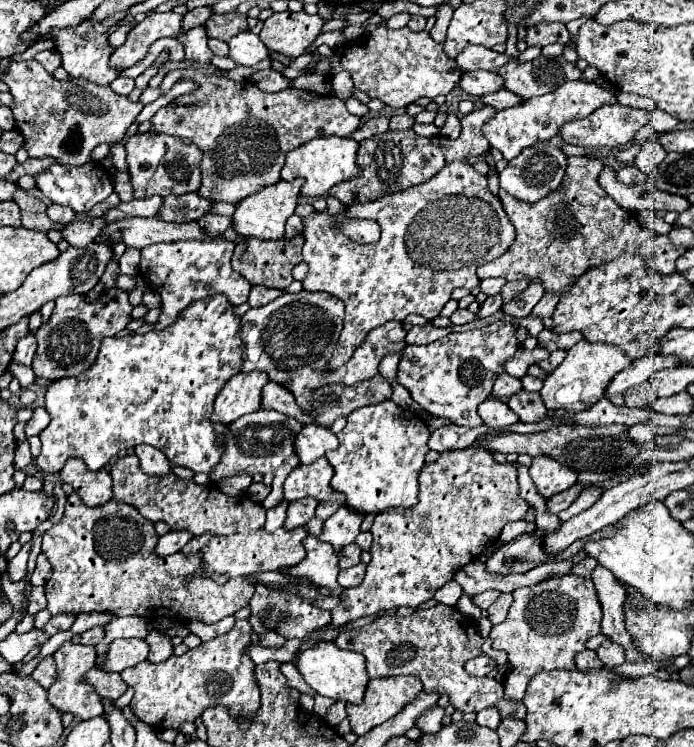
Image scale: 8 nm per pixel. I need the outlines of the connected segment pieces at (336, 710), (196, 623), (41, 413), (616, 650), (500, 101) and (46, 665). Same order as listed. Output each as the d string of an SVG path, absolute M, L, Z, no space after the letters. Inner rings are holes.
M336 702L330 710L328 710L328 714L326 714L326 722L330 724L330 726L338 726L342 720L346 718L346 704L344 702Z
M228 616L228 618L224 618L224 620L214 622L214 624L204 624L204 622L200 622L200 620L190 620L190 622L188 622L188 628L190 628L196 636L200 636L202 642L206 642L206 640L212 640L212 638L228 632L228 630L234 626L234 622L236 622L234 616Z
M36 408L32 418L26 422L26 436L38 436L50 424L50 416L44 408Z
M606 640L606 642L596 650L596 654L598 654L598 658L602 660L602 664L604 664L606 668L616 668L616 666L620 666L620 664L626 662L624 650L622 650L618 644L610 642L610 640Z
M498 90L496 94L488 94L488 96L482 96L482 102L488 104L488 106L494 106L496 110L502 110L502 108L512 108L512 106L518 106L520 102L526 102L524 98L520 98L518 94L512 94L508 90Z
M46 656L44 660L40 660L40 664L34 668L32 672L32 680L36 680L40 686L50 688L54 682L54 674L56 674L56 664L52 656Z

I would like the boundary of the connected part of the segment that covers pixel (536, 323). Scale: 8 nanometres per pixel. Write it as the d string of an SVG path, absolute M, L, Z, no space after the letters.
M506 316L504 322L512 322L512 324L518 324L518 326L528 328L528 334L534 336L534 338L538 338L538 334L544 330L544 322L542 322L540 318L532 318L532 316L528 316L528 318L514 318L514 316Z

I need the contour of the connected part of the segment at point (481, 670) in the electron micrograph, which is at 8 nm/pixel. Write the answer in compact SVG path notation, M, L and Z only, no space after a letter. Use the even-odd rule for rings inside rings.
M482 654L482 656L478 656L478 658L468 660L466 666L464 666L464 670L466 670L468 674L472 674L472 676L488 676L494 666L496 666L496 662L494 662L492 658L488 658L488 656Z

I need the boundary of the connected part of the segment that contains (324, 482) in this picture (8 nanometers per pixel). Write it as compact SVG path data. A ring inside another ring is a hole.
M326 458L316 460L310 466L296 466L296 470L292 470L284 482L284 498L288 502L292 500L300 500L306 496L312 496L320 502L324 500L338 500L344 502L344 494L332 490L330 480L332 480L332 466Z

